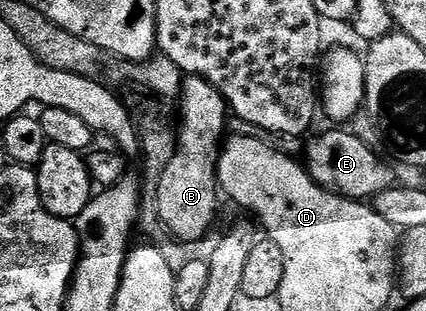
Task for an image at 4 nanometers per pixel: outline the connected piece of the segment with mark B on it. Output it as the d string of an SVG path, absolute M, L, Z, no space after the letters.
M187 76L181 84L177 104L183 107L183 121L177 127L179 145L161 174L159 185L153 190L154 211L160 224L184 245L190 246L211 228L215 211L221 201L219 175L219 154L224 143L223 131L227 128L229 109L223 95L209 82L199 76Z

